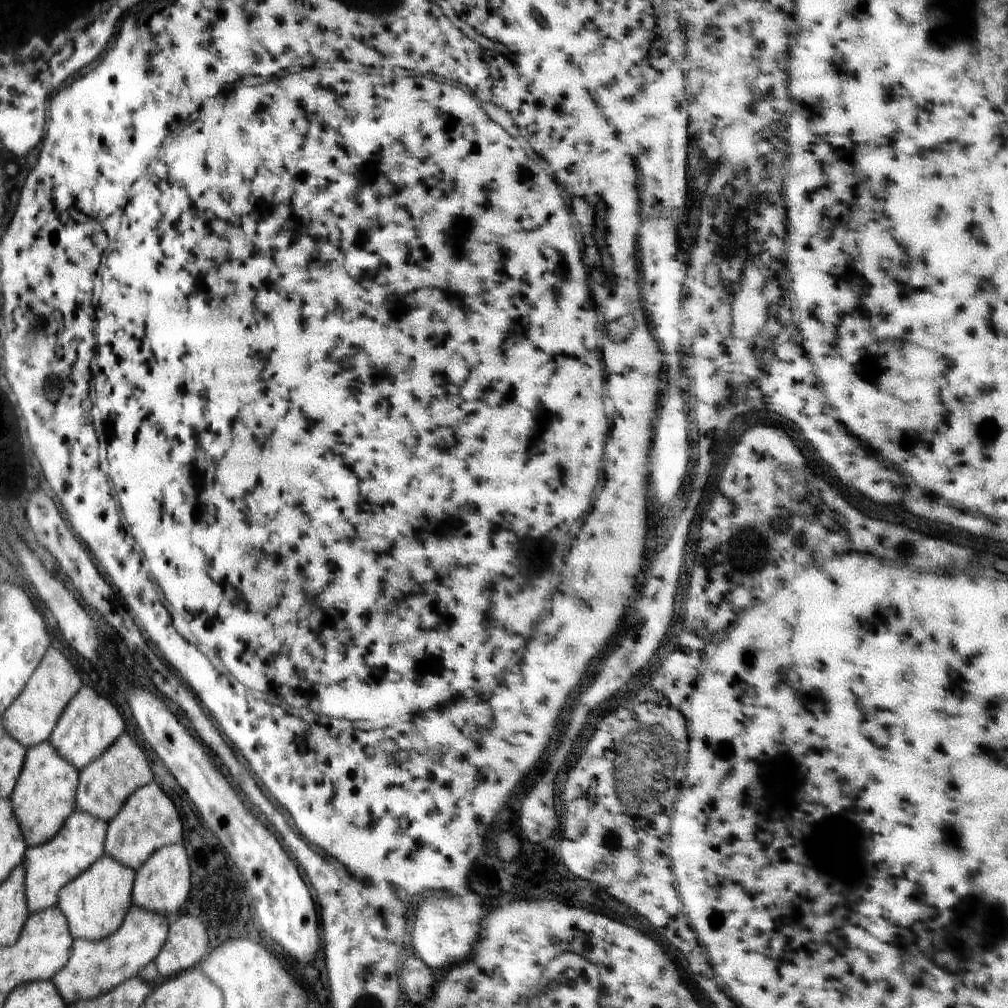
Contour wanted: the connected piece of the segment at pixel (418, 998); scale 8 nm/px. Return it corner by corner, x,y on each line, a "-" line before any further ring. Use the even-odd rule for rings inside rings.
410,956
402,964
402,974
400,974
400,984
412,1004
422,1004
432,990
434,976
432,970
416,956

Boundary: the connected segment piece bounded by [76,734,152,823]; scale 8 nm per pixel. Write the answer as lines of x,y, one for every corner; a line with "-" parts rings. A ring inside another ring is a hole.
124,734
109,746
109,750
100,758
92,761
80,770
80,784
77,786
76,808
86,814
109,823
120,812
127,798
139,788
152,782
150,766
144,758
144,752
134,744
134,740

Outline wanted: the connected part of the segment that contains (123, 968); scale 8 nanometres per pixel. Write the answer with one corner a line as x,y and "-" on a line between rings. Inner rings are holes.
132,906
120,928
107,939
102,941
75,939
68,964
52,980
65,1002
69,1004
100,997
138,976
140,968
155,961
168,940
166,917
160,913
151,913
143,908

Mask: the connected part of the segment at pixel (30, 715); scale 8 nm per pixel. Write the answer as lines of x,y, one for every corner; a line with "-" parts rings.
50,646
50,654
46,654
46,662
42,662
42,670
34,674
34,682
30,682
30,686
25,686
26,694
22,694
22,698
18,698
18,702
13,702
2,715
6,730
27,749
48,741
58,724
58,718
70,699
80,690
80,686
82,682
76,670
56,648

